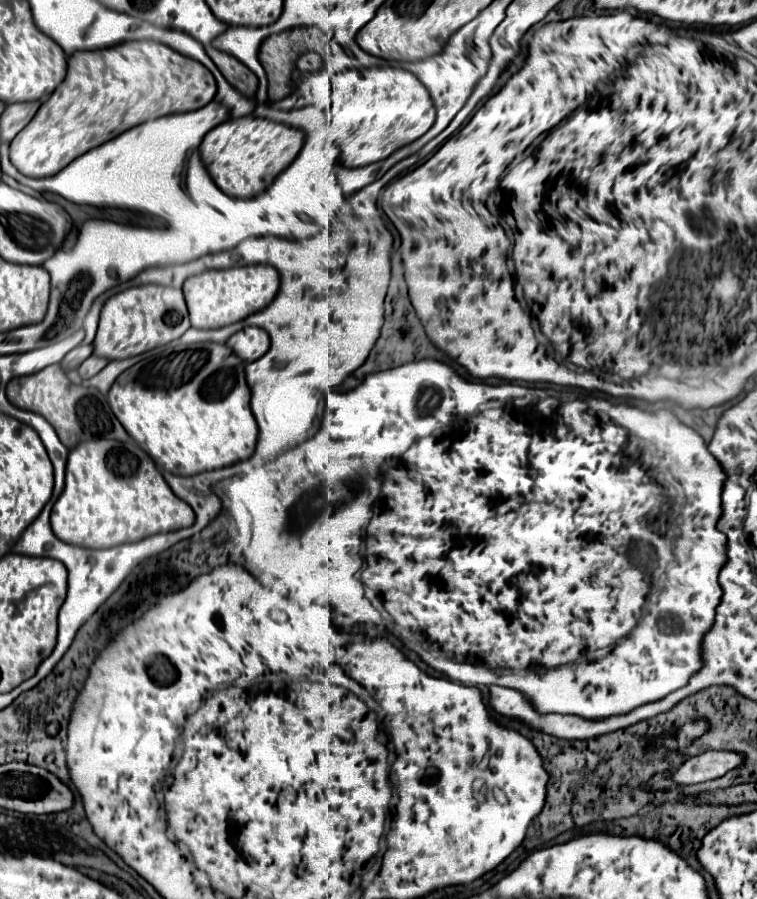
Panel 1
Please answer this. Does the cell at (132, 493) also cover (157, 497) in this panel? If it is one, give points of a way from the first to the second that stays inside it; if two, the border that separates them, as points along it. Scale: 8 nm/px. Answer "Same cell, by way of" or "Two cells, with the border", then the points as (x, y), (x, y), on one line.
Same cell, by way of (124, 485), (147, 486), (157, 496)

